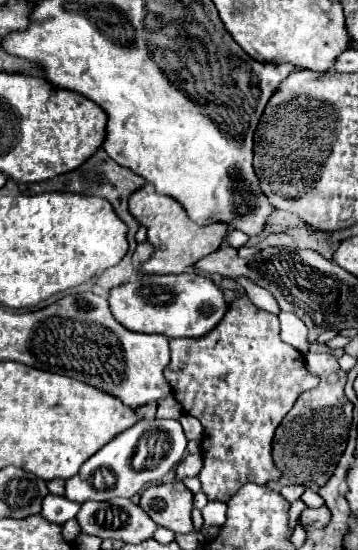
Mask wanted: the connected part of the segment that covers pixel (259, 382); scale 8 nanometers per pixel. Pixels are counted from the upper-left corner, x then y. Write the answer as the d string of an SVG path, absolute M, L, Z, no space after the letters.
M242 295L228 305L226 315L210 333L198 339L170 339L170 351L172 359L164 369L164 375L184 411L200 419L204 427L204 467L198 479L202 481L202 491L208 495L208 499L226 501L238 487L242 487L242 483L268 483L280 479L282 473L276 469L270 455L274 429L292 409L300 393L314 389L318 379L306 371L304 355L280 339L278 317L258 309L248 295Z

